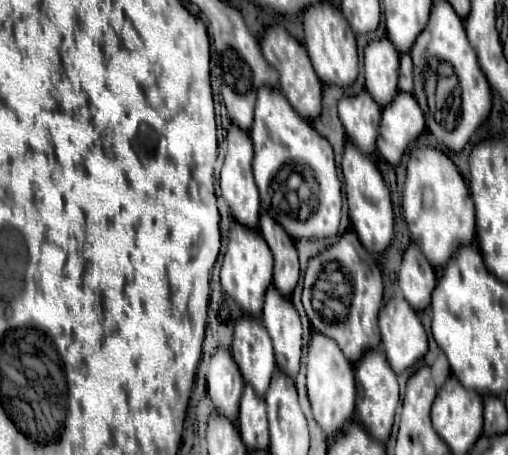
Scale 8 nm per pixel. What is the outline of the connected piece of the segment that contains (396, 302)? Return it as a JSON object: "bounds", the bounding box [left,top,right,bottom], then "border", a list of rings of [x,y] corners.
{"bounds":[378,295,426,373],"border":[[[400,295],[392,297],[380,309],[378,323],[382,333],[382,351],[386,353],[396,373],[402,373],[426,355],[426,331],[422,327],[420,317],[406,303],[406,299],[402,299]]]}

